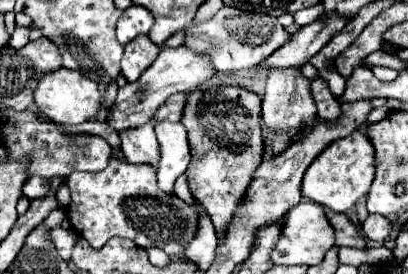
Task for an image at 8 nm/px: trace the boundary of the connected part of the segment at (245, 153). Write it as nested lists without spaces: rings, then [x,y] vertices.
[[[239,85],[217,87],[217,91],[195,89],[187,97],[181,123],[189,133],[191,163],[185,175],[191,195],[205,207],[217,235],[227,231],[255,169],[261,165],[263,139],[259,119],[261,97]]]

